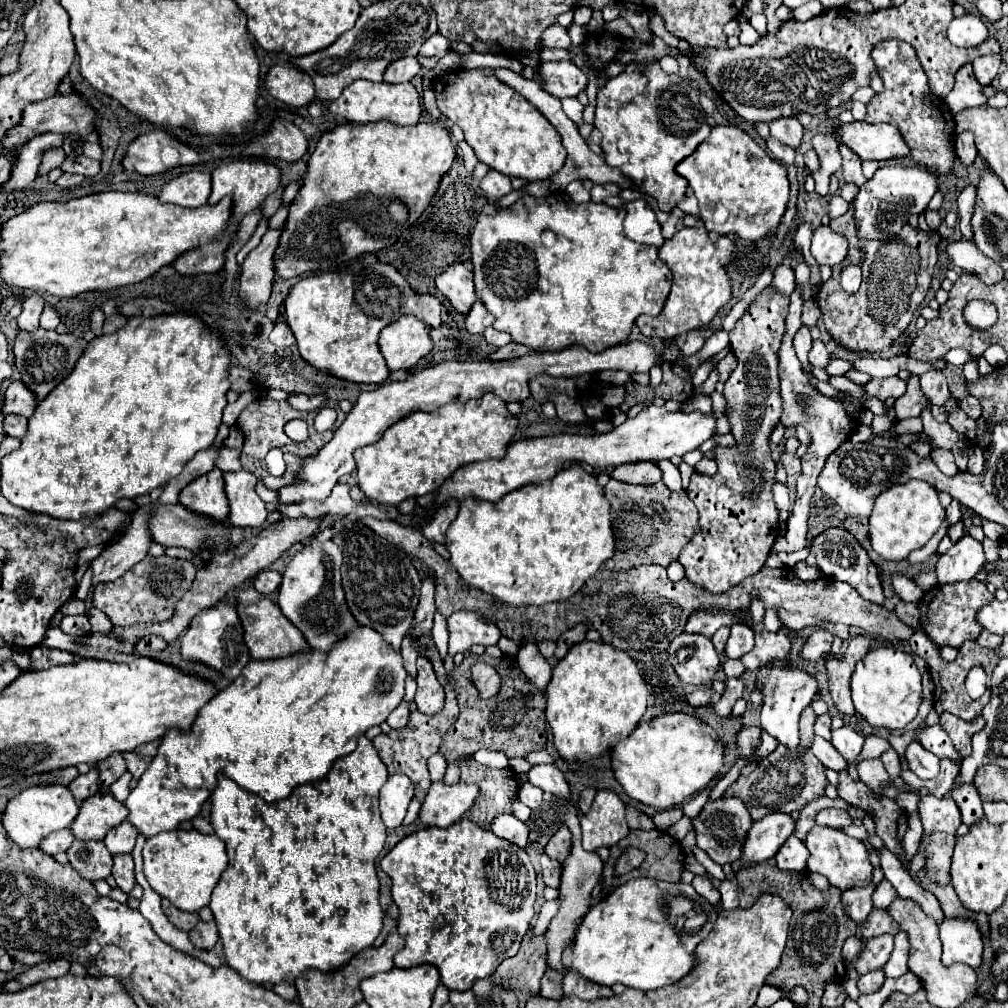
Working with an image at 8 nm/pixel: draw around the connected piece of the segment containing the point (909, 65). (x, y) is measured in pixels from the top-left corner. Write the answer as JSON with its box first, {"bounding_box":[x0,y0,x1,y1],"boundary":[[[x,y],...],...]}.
{"bounding_box":[866,39,956,175],"boundary":[[[884,39],[872,49],[872,59],[876,65],[876,73],[884,81],[884,91],[876,93],[872,101],[866,105],[866,123],[890,123],[894,125],[902,137],[906,139],[912,159],[924,167],[930,169],[932,173],[946,175],[950,173],[956,153],[952,147],[952,135],[954,133],[954,123],[952,123],[952,113],[946,107],[942,99],[938,99],[930,87],[926,73],[916,57],[916,51],[912,45],[900,39]]]}

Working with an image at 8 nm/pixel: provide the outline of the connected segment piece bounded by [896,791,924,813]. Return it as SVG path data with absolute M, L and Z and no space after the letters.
M902 793L898 799L896 799L896 803L898 803L898 807L902 807L906 813L910 813L910 811L916 811L918 809L918 799L922 797L924 793Z

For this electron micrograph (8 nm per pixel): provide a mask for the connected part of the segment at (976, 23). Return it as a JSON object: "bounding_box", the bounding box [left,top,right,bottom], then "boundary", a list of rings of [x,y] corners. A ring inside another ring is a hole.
{"bounding_box":[948,15,988,47],"boundary":[[[964,15],[952,19],[952,23],[948,25],[948,39],[956,47],[976,47],[988,36],[988,28],[978,15]]]}

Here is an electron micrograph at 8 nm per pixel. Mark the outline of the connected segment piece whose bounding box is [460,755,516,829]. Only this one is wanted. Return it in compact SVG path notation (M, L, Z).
M468 755L468 763L460 765L460 781L474 783L480 789L472 809L464 815L464 819L488 829L496 815L512 811L510 799L516 795L512 769L490 769Z

